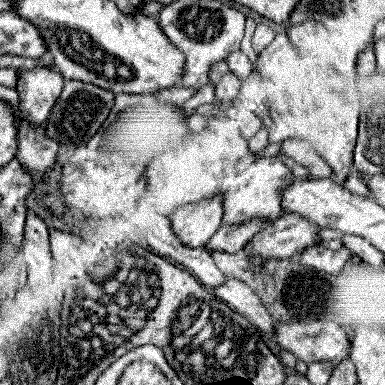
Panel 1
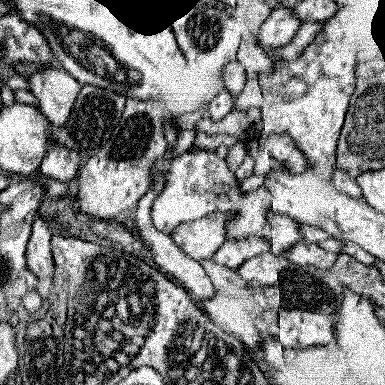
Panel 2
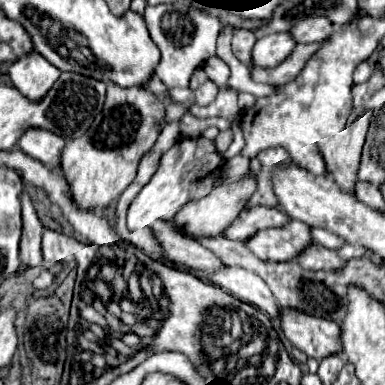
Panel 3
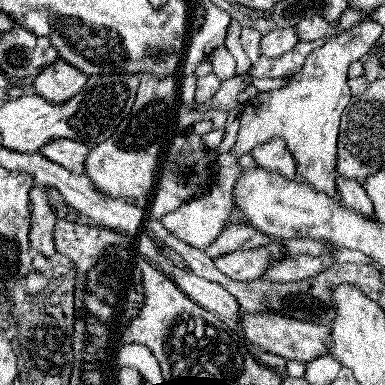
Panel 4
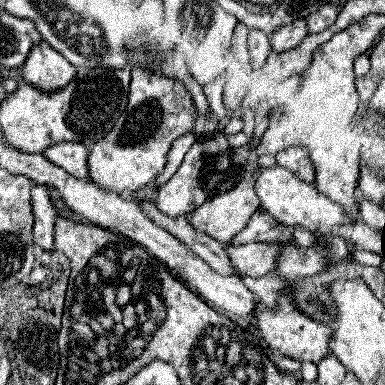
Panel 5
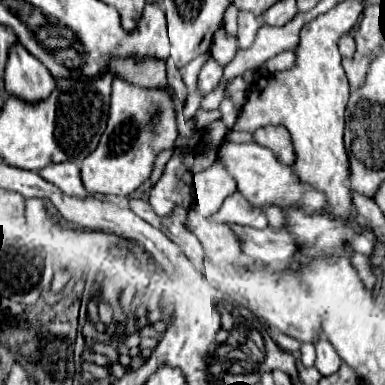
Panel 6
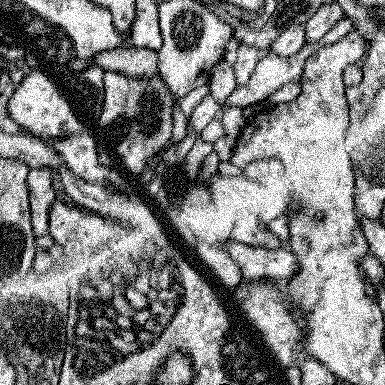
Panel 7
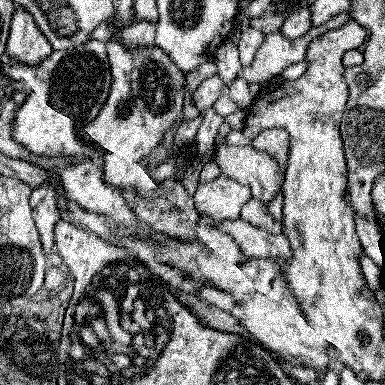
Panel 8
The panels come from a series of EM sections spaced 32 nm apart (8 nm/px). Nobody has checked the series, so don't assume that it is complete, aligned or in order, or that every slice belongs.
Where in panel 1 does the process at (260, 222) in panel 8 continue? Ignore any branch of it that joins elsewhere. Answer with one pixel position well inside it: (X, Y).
(233, 238)

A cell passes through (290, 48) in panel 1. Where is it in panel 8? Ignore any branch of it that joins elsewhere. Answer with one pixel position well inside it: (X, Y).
(298, 24)

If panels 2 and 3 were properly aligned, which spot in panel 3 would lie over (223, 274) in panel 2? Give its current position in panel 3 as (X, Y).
(235, 251)

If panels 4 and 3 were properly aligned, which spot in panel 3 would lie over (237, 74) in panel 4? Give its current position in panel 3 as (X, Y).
(233, 82)

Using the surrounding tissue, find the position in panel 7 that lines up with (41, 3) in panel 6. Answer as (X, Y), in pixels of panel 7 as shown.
(37, 7)

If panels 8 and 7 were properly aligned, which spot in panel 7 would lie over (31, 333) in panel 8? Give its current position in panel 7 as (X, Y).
(36, 301)

